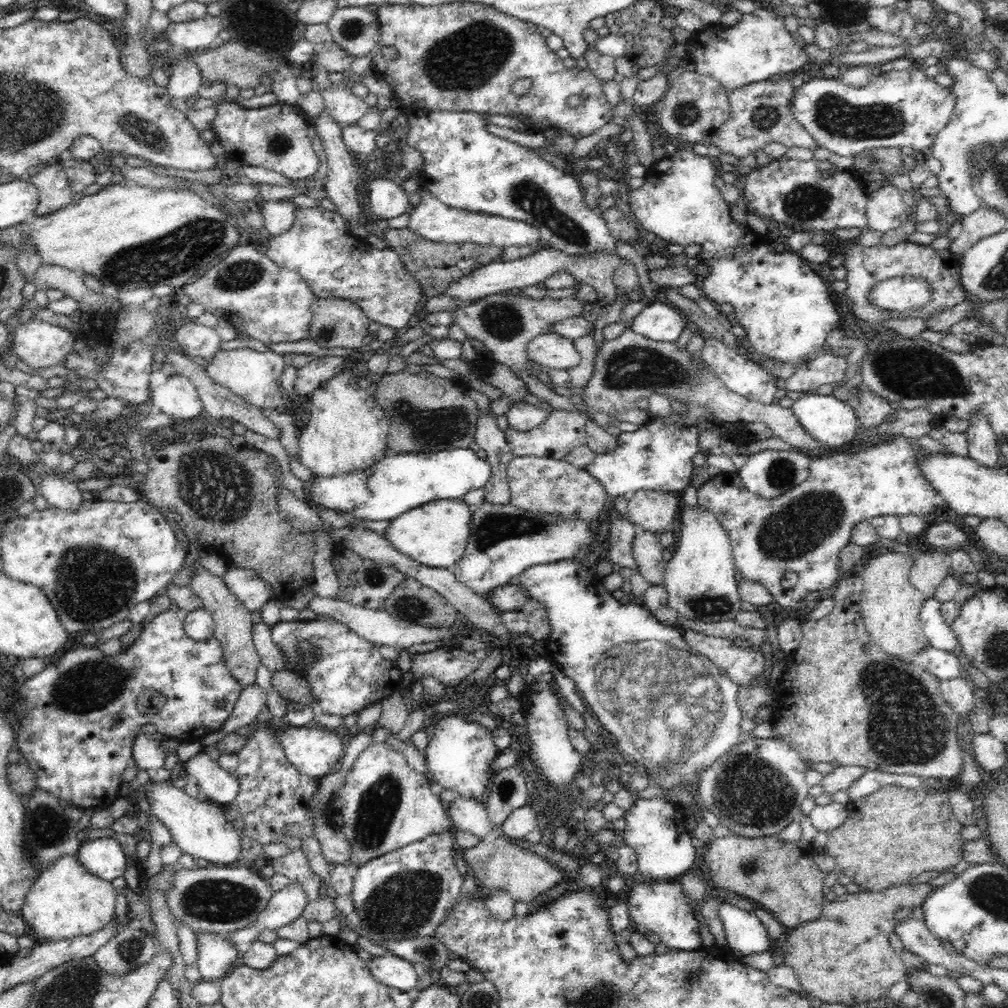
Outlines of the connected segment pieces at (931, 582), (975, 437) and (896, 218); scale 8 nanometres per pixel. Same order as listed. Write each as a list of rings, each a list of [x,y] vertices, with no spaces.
[[[941,550],[917,554],[909,572],[909,581],[926,599],[935,596],[936,589],[948,576],[950,558]]]
[[[977,416],[976,419],[970,420],[965,433],[967,434],[970,458],[988,468],[1003,465],[1003,457],[999,447],[1000,444],[996,440],[996,433],[984,416]]]
[[[882,180],[880,187],[869,194],[866,211],[868,228],[885,233],[910,220],[911,214],[902,200],[898,188]]]

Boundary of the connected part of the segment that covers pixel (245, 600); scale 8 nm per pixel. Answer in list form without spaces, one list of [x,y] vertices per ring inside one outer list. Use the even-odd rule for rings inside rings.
[[[230,566],[223,576],[228,590],[252,613],[274,599],[269,584],[253,570]]]

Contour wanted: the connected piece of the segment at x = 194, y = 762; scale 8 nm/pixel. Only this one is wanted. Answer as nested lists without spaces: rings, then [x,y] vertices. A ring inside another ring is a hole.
[[[200,751],[184,762],[184,765],[187,774],[196,778],[198,788],[202,788],[210,802],[223,807],[234,802],[238,794],[238,779],[220,767],[209,753]]]

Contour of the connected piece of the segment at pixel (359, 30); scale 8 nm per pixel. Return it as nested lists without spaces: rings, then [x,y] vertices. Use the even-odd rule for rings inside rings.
[[[337,8],[327,22],[331,38],[352,56],[370,56],[380,40],[380,24],[374,12],[365,8]]]

